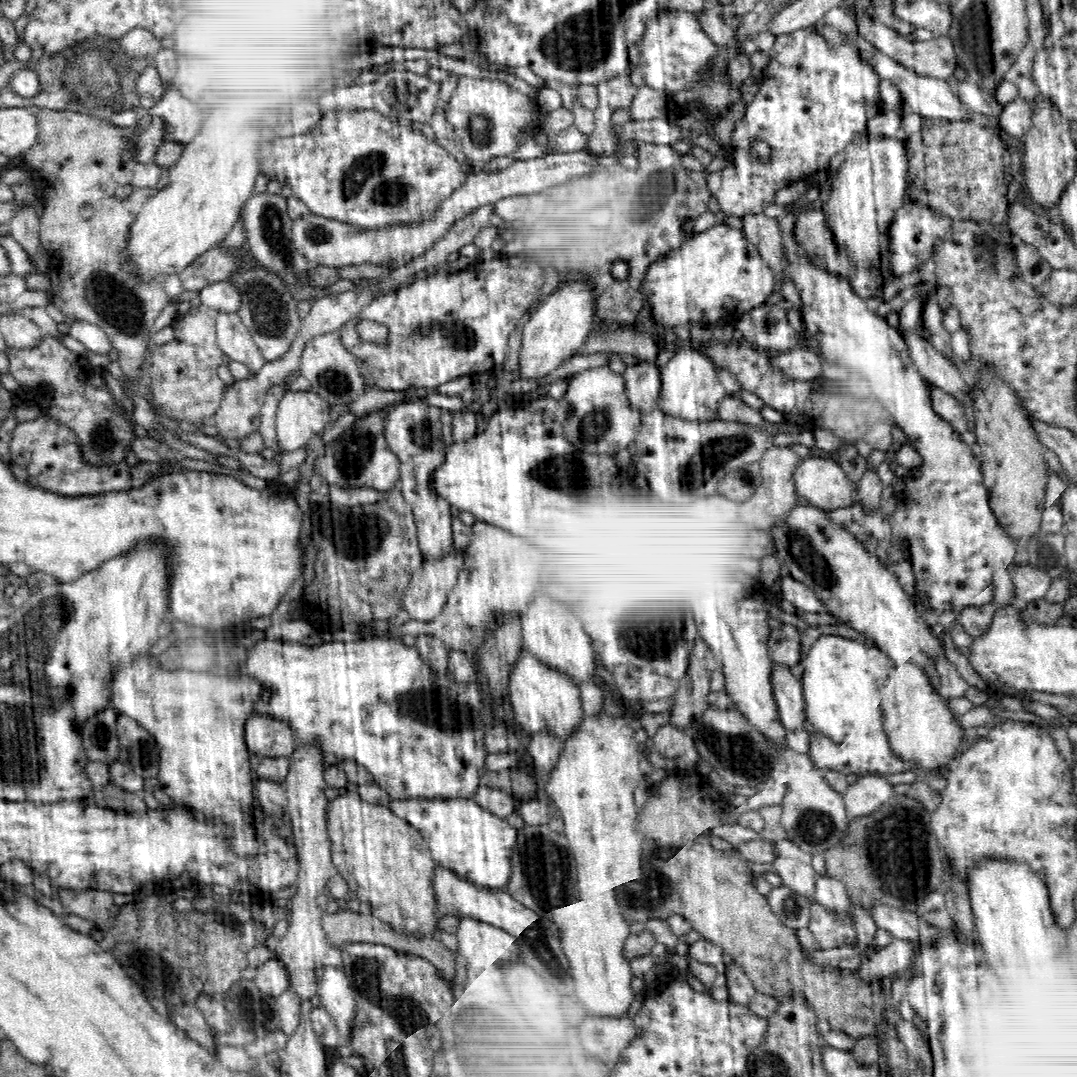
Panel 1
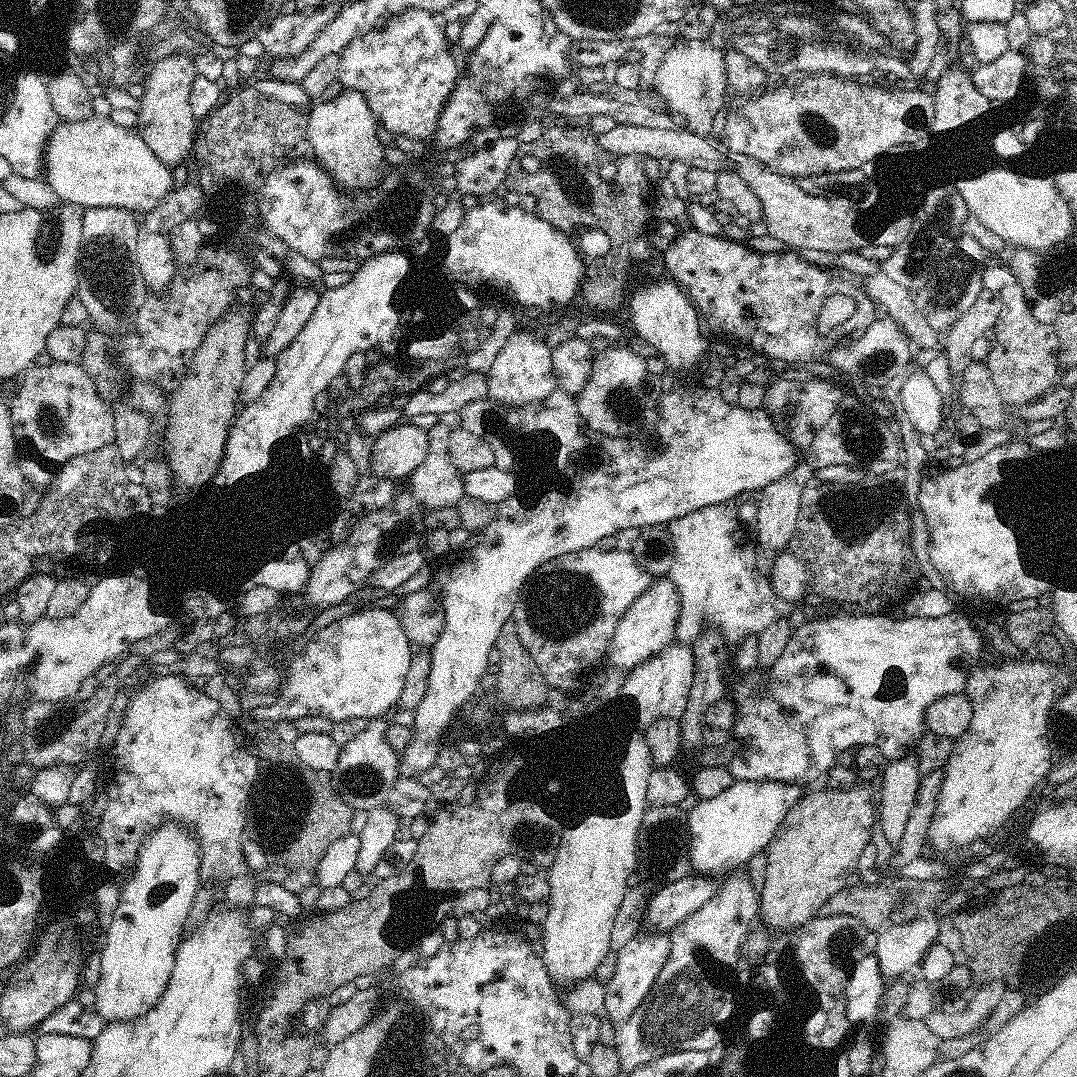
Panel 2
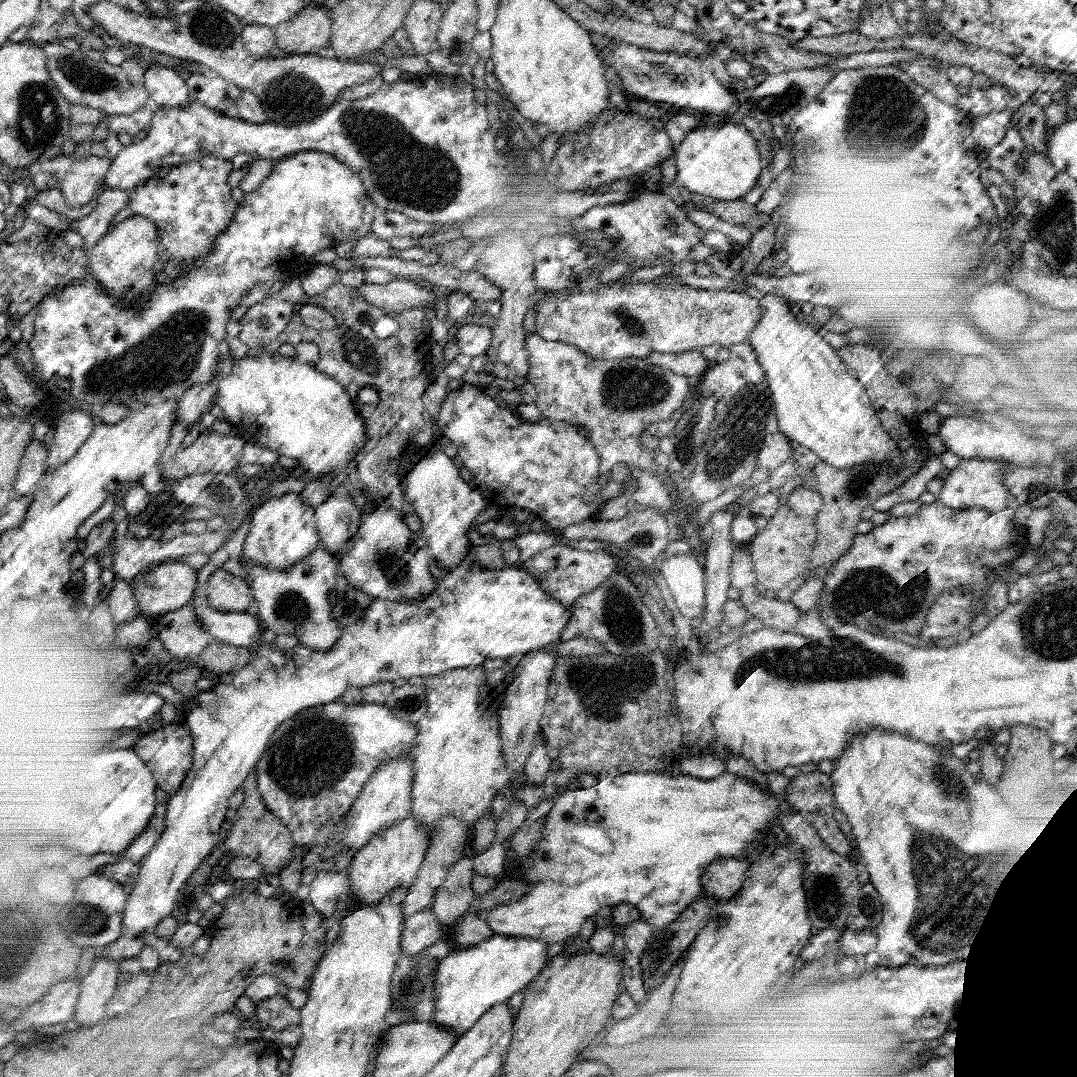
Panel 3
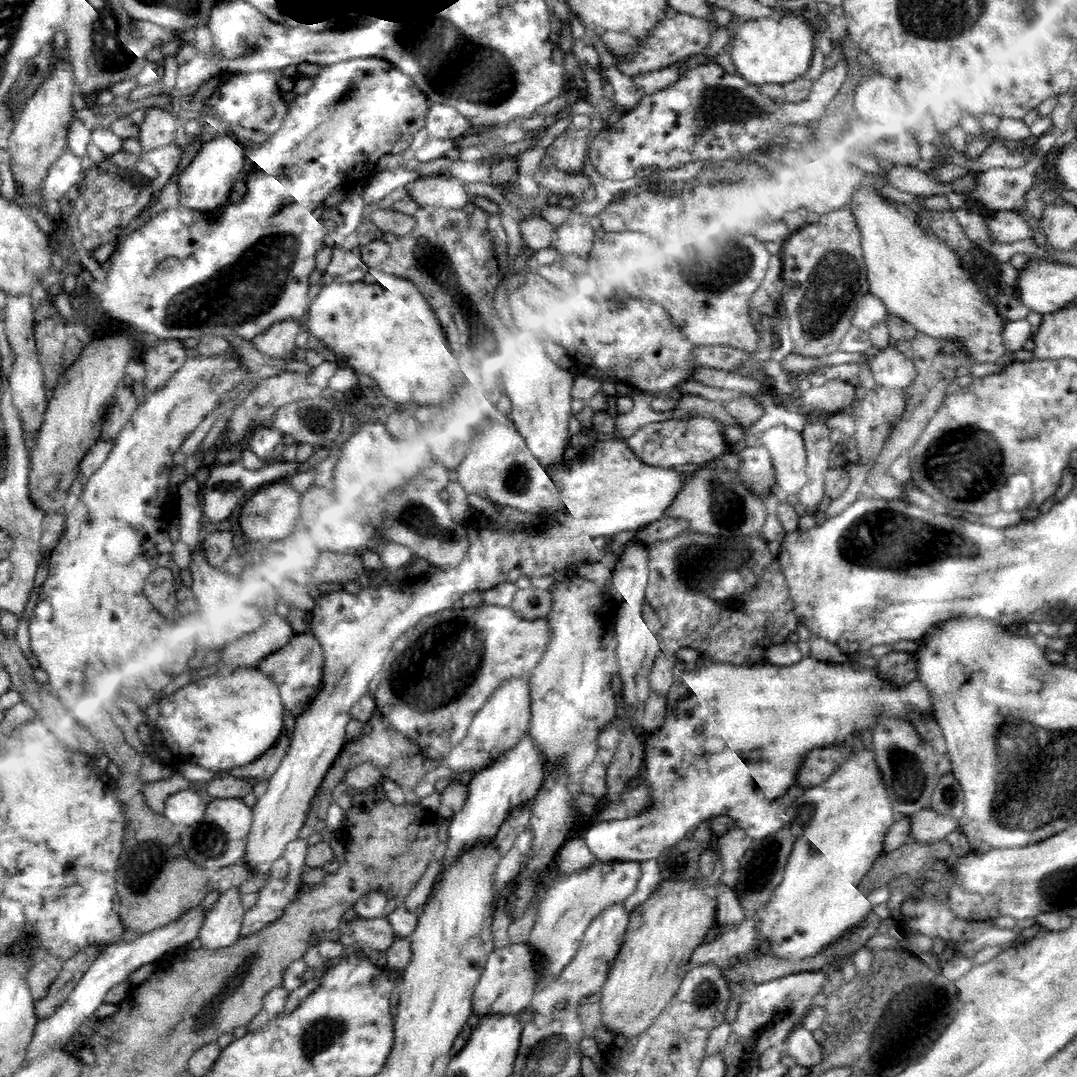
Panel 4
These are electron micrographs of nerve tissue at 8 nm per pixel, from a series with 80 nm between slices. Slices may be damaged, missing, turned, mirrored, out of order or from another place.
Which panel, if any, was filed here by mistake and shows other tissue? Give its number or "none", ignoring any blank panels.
none

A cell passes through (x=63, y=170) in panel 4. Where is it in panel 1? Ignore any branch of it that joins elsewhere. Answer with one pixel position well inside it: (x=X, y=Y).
(x=1014, y=122)

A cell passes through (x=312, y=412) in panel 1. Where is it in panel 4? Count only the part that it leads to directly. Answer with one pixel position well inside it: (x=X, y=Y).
(x=788, y=448)

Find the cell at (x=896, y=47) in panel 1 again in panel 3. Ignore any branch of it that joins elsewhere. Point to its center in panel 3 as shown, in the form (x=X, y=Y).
(x=79, y=180)

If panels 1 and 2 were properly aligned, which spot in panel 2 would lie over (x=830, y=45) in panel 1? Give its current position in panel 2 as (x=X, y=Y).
(x=386, y=15)

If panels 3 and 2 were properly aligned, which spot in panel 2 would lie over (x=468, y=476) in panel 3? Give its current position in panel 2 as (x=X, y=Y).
(x=701, y=316)

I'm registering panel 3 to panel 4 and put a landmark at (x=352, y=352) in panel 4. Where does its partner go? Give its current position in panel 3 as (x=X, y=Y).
(x=263, y=431)

